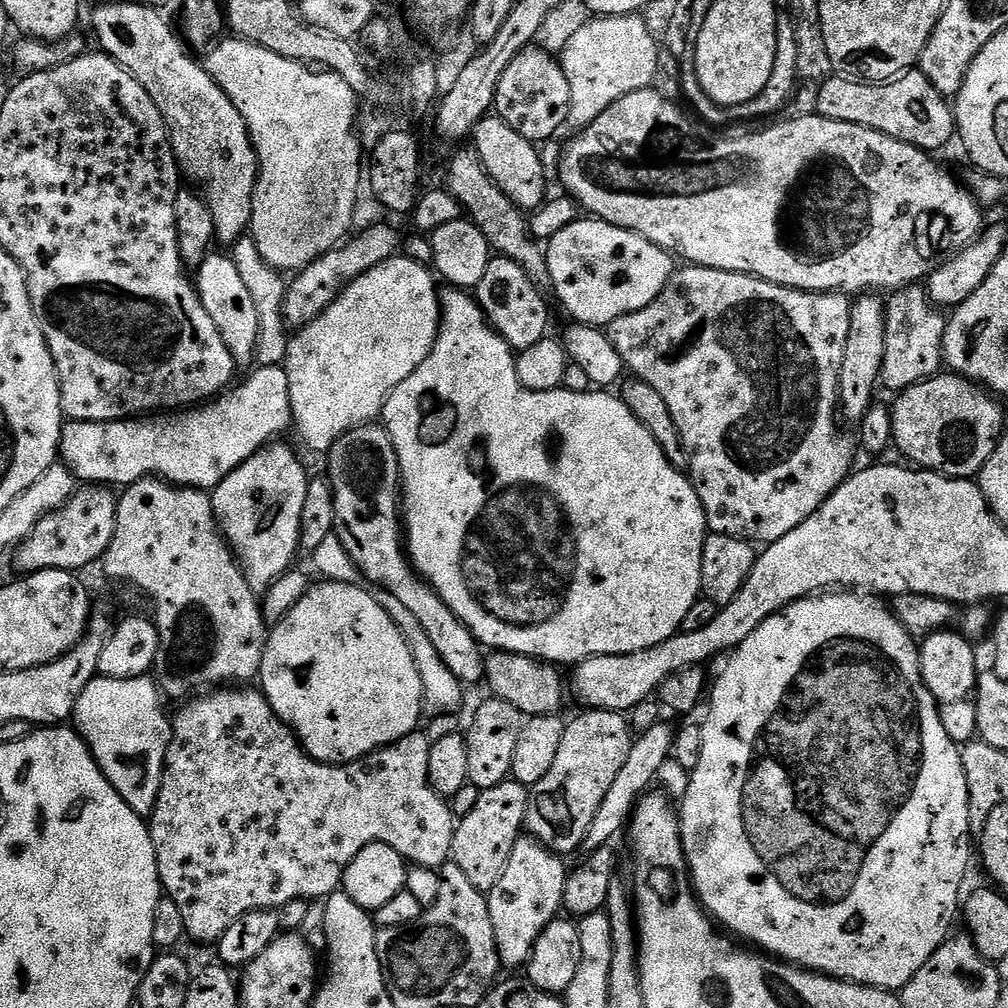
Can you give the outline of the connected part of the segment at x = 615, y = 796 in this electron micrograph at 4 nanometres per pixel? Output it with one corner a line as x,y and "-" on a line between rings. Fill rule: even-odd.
667,722
655,724
650,730
639,733
632,741
630,758
626,758
621,772
614,777
606,798
602,798
602,806
598,806
598,814
594,814
594,822
590,822
590,830
586,834
583,847
591,850
601,848
615,841
620,831
629,827
637,800
645,795
657,783
656,775
662,770
662,762
666,762
672,755
673,725

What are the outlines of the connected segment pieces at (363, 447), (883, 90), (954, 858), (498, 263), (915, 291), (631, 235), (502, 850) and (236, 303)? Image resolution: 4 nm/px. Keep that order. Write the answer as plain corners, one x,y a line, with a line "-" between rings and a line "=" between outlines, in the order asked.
379,423
363,424
348,432
326,454
326,479
334,494
336,530
334,535
346,546
350,558
360,567
361,575
373,580
377,589
391,593
402,602
426,630
426,638
438,650
438,656
450,674
465,686
480,684
484,678
485,649
470,634
470,630
444,604
435,588
412,567
412,561
402,539
402,493
398,454
388,429
=
909,70
895,80
887,82
861,82
856,78
849,78
843,74
833,74
819,85
820,93
814,108
819,115
827,120
850,122
875,132
886,134
898,142
906,142
915,148
922,148
925,152
935,153
935,148
944,148
957,135
956,117
951,103
939,92
934,90
930,78
926,78
918,70
=
832,590
827,594
808,596
805,600
794,602
783,608
778,614
766,618
766,622
762,622
762,626
758,626
758,630
754,630
754,634
750,634
746,642
732,649
727,657
728,665
721,670
717,680
715,677
710,688
710,700
712,696
713,704
712,709
708,712
708,717
702,720
702,758
698,758
698,766
689,775
688,789
679,805
678,815
680,837
684,843
684,853
696,899
703,904
705,912
721,929
727,930
737,941
745,945
755,946
759,951
775,959
797,964
800,968
807,968
809,972
821,972
822,975
831,976
834,980
849,980
871,988
902,990
908,985
910,978
914,978
914,974
918,974
918,970
922,970
922,966
930,962
932,955
943,946
945,940
949,939
953,931
951,930
952,923
958,920
958,913
962,908
960,887
963,886
964,875
968,872
968,859
971,856
973,859
974,848
973,845
972,848
968,845
970,810
968,809
968,787
966,786
966,774
962,770
960,748
952,741
950,734
946,734
946,729
943,728
936,709
936,699
924,685
924,679
920,673
920,650
917,641
900,625
900,619
896,613
889,610
883,602
885,603
883,599
875,595
861,594
856,590
=
501,255
488,263
486,274
482,274
482,282
478,282
474,289
474,299
484,311
484,319
516,354
530,350
530,346
542,342
549,335
548,304
544,296
545,293
530,280
518,262
=
905,286
889,296
892,297
887,297
884,310
886,352
882,358
880,384
888,387
892,394
899,394
941,371
946,316
928,299
923,287
=
581,218
566,226
566,230
558,230
558,234
546,242
546,255
552,288
560,291
560,300
565,310
572,315
571,319
575,323
591,324
593,328
599,329
613,324
626,314
650,306
650,302
662,294
674,271
674,257
665,248
659,248
637,232
595,218
=
509,778
498,786
483,789
478,802
474,802
474,810
459,817
450,860
458,866
458,870
462,870
462,874
466,874
466,878
470,878
479,892
487,894
498,886
498,878
502,878
502,870
506,870
510,862
514,842
525,831
529,795
525,785
=
231,255
204,257
194,276
194,287
200,295
202,306
206,306
206,314
214,318
214,326
218,326
218,334
222,334
222,342
226,342
226,350
235,358
237,365
252,364
255,361
255,348
258,342
258,315
254,307
253,297
238,274
238,267

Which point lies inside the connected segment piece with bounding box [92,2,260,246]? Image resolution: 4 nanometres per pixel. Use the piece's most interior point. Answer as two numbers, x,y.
211,142

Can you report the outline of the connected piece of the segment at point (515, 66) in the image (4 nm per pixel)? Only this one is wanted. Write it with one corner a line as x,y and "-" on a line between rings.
536,47
523,48
514,62
506,66
506,74
502,74
498,82
494,112
502,118
502,122
506,122
506,126
518,130
522,138
541,142
550,139
560,127
568,124
570,82
559,59

